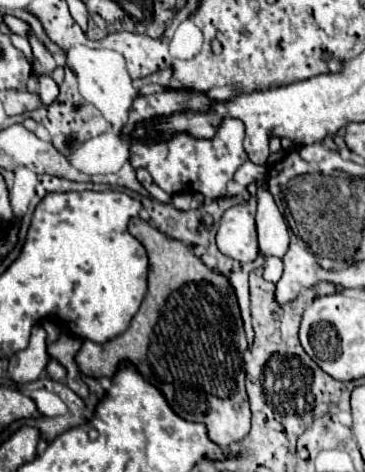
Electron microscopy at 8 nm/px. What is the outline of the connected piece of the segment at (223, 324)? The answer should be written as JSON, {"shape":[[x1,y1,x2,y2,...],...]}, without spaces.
{"shape":[[134,217,128,223,128,231,148,251,148,293,138,313,132,317,130,327,122,335,104,345,92,341,82,343,80,351,74,357,78,369,88,377,110,379,116,375,120,361,130,361,150,385,164,393,164,399,178,417,186,421,204,423,208,427,208,437,216,445,238,443,250,431,250,405,244,387,246,373,242,367,242,353,248,349,248,345,242,329,238,301,230,283,226,281,226,277,214,275,212,269,208,269,196,255,190,253,188,245,168,239,148,221]]}

